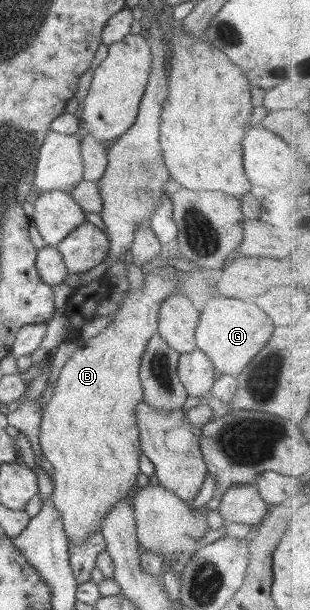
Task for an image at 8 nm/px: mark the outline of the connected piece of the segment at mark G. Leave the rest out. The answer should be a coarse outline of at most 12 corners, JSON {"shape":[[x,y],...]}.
{"shape":[[214,297],[194,337],[217,374],[237,376],[274,325],[254,303]]}

